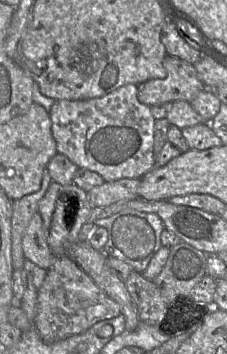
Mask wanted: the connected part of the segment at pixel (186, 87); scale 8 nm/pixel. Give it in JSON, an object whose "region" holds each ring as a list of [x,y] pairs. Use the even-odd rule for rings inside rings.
{"region":[[[167,55],[163,60],[164,79],[151,79],[138,86],[138,100],[155,106],[174,101],[191,102],[202,90],[208,89],[199,79],[194,64]]]}

